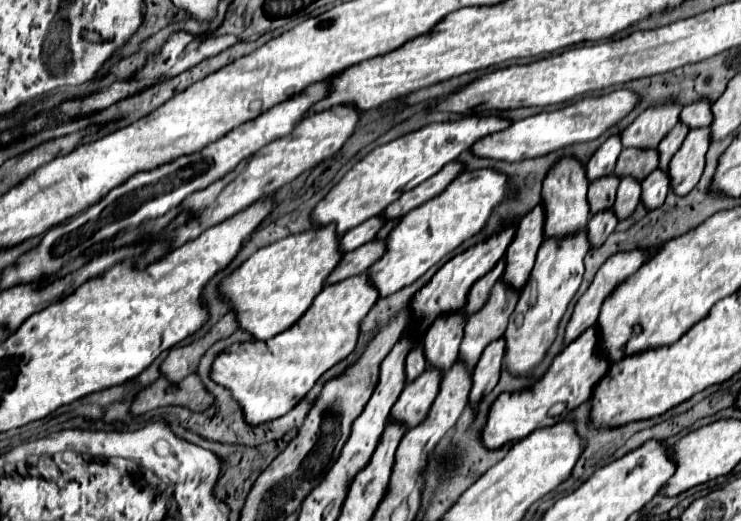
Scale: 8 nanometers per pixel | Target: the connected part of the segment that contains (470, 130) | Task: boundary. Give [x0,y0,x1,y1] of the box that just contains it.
[313,115,511,233]

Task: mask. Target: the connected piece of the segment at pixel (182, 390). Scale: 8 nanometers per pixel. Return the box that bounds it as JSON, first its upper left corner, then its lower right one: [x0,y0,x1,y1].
[131,373,213,415]

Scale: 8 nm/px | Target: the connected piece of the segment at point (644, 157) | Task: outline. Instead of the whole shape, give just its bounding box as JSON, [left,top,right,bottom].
[613,149,659,181]

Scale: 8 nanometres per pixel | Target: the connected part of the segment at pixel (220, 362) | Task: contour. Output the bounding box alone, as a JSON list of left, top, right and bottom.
[211,273,379,425]

